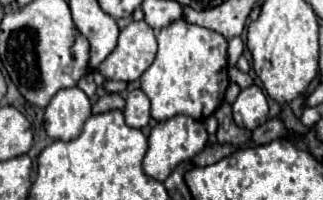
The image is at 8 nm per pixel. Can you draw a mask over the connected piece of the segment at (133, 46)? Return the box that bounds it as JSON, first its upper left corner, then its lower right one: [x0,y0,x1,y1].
[98,22,156,82]

